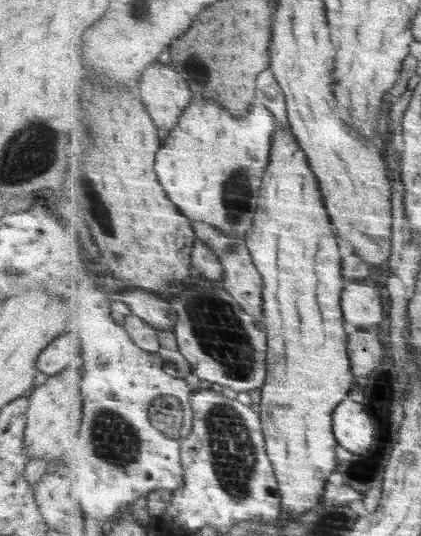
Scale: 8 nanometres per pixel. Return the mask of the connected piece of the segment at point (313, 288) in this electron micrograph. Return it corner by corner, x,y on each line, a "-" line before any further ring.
278,126
274,133
273,156
262,184
260,216
255,219
246,239
253,252
254,264
265,280
263,319
269,332
270,370
262,388
261,417
269,455
281,484
284,517
294,520
322,504
326,484
338,468
336,448
340,441
335,434
334,415
338,406
349,398
356,375
349,353
350,334
344,324
342,280
345,272
340,244
324,204
321,181
292,126
290,130

